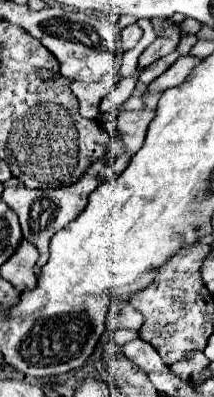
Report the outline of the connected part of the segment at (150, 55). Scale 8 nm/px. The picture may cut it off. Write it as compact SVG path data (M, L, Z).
M164 20L162 22L162 32L158 34L158 38L140 54L138 70L144 70L146 66L156 62L158 58L174 52L178 42L180 42L180 28L172 20Z

